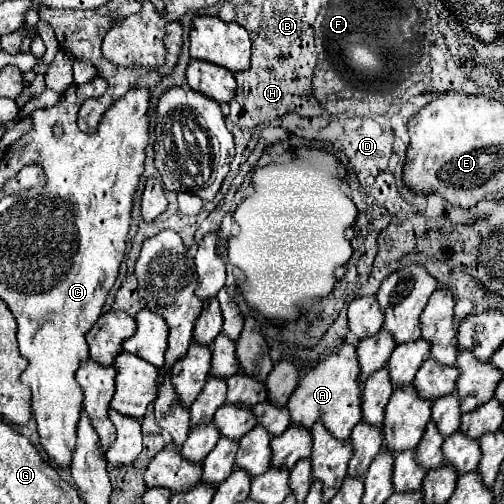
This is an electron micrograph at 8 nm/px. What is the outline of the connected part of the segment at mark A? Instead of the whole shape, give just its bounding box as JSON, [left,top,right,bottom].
[288,343,360,441]

